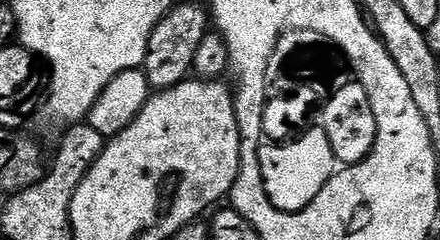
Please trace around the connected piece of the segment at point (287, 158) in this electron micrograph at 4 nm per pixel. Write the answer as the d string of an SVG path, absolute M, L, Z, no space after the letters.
M315 132L292 148L265 149L259 157L263 191L267 201L272 204L275 213L282 215L299 214L305 211L310 201L333 185L336 177L341 177L352 167L344 162L337 150L327 145L323 133Z

